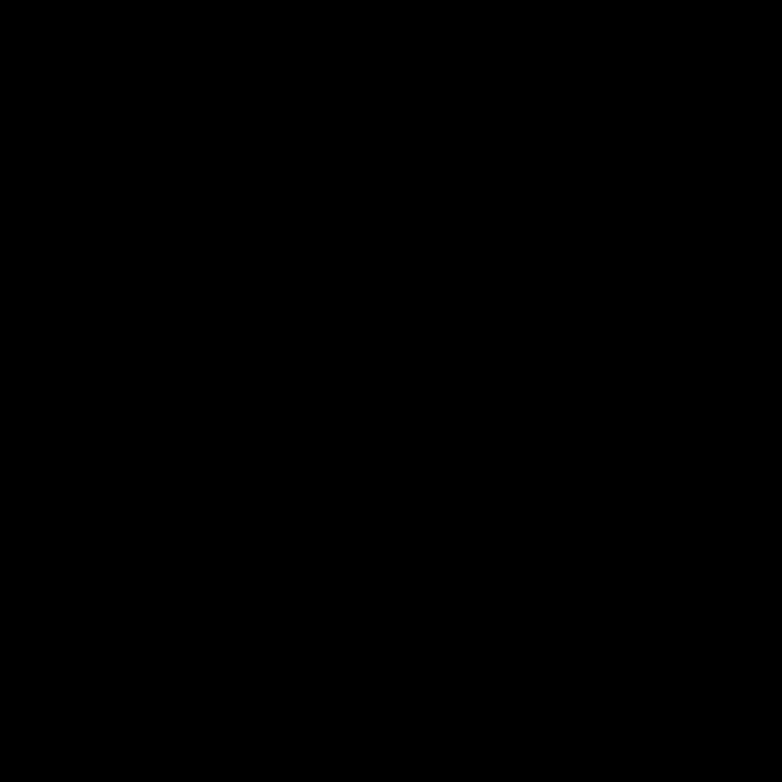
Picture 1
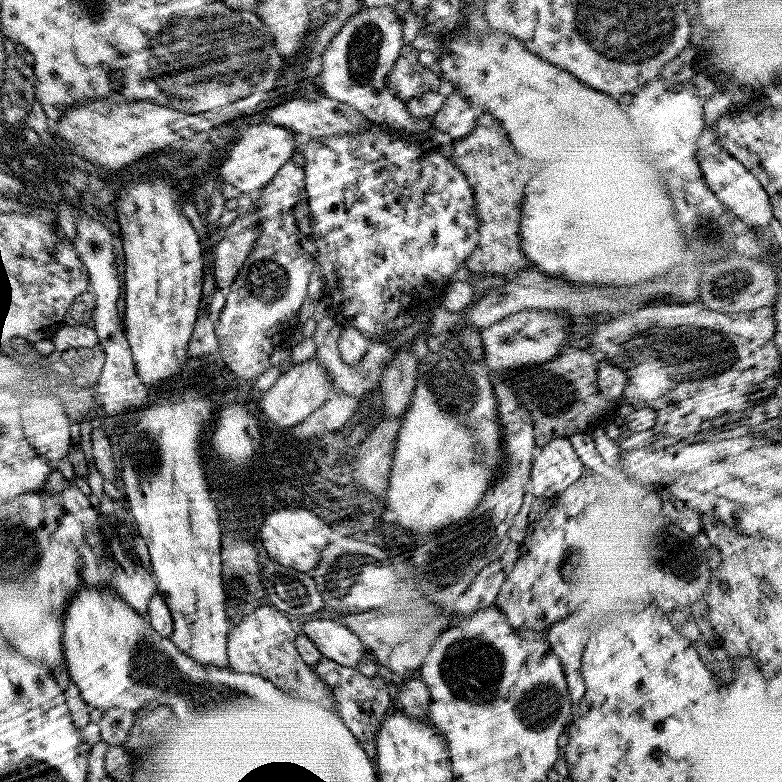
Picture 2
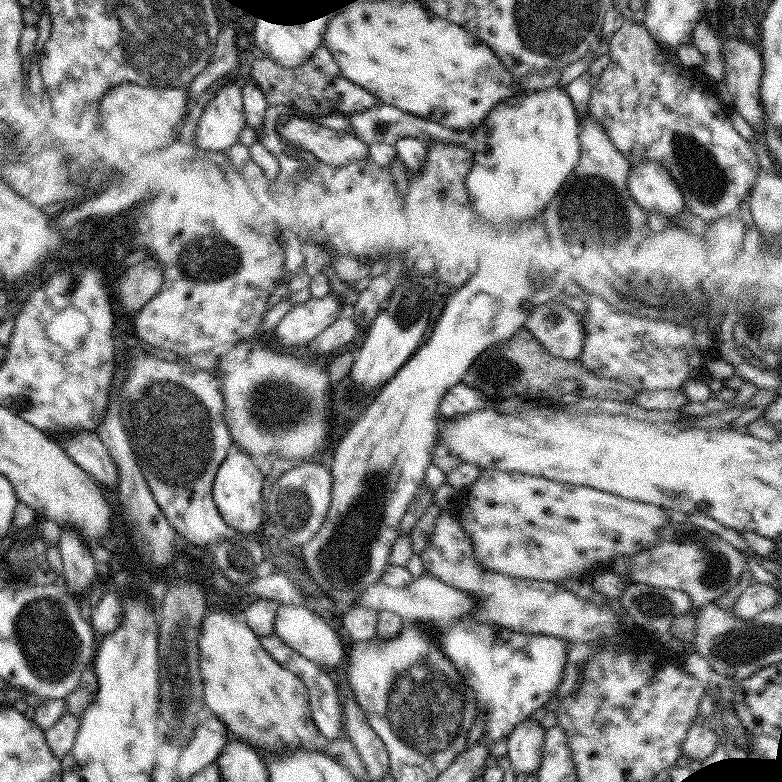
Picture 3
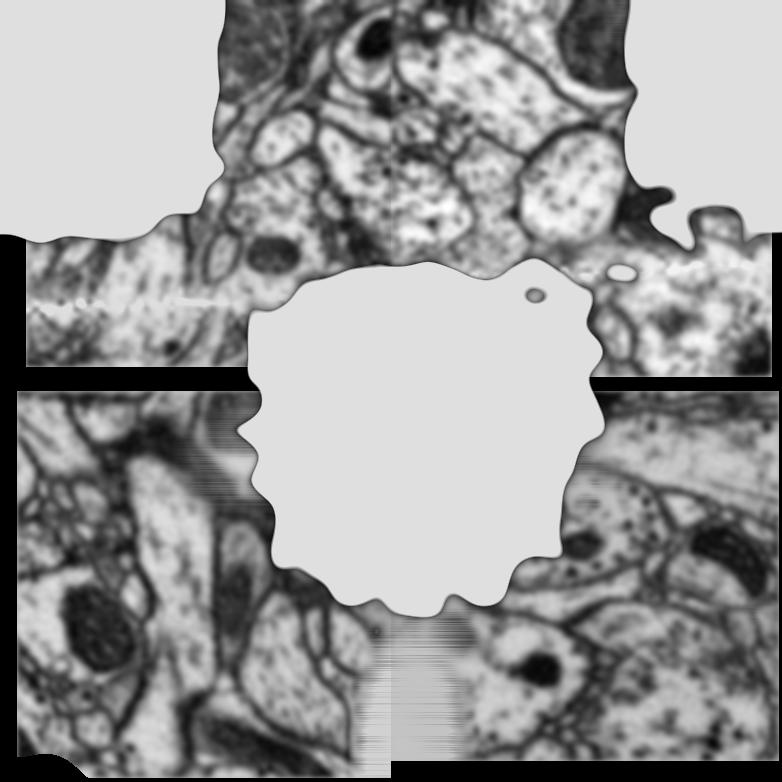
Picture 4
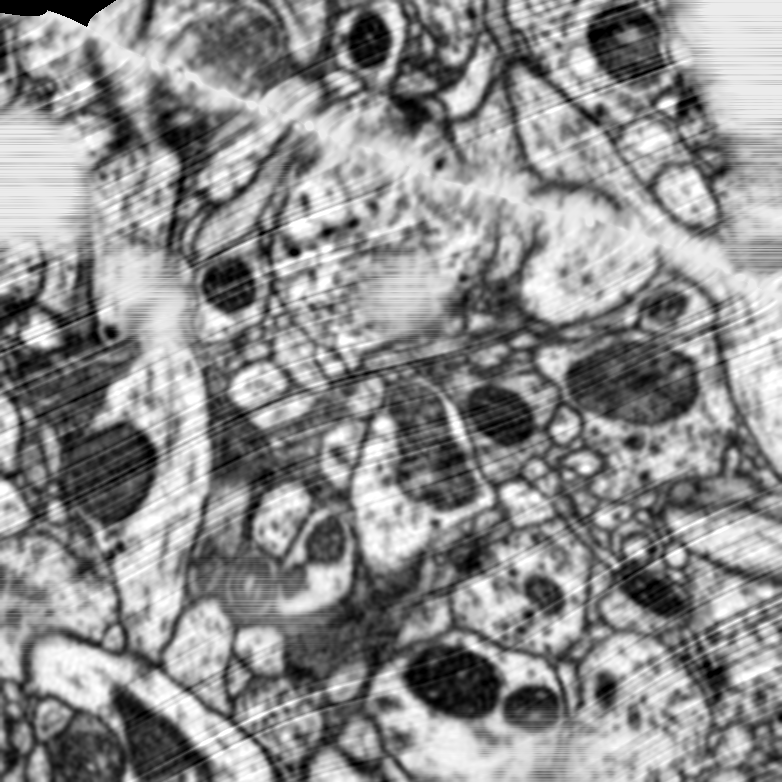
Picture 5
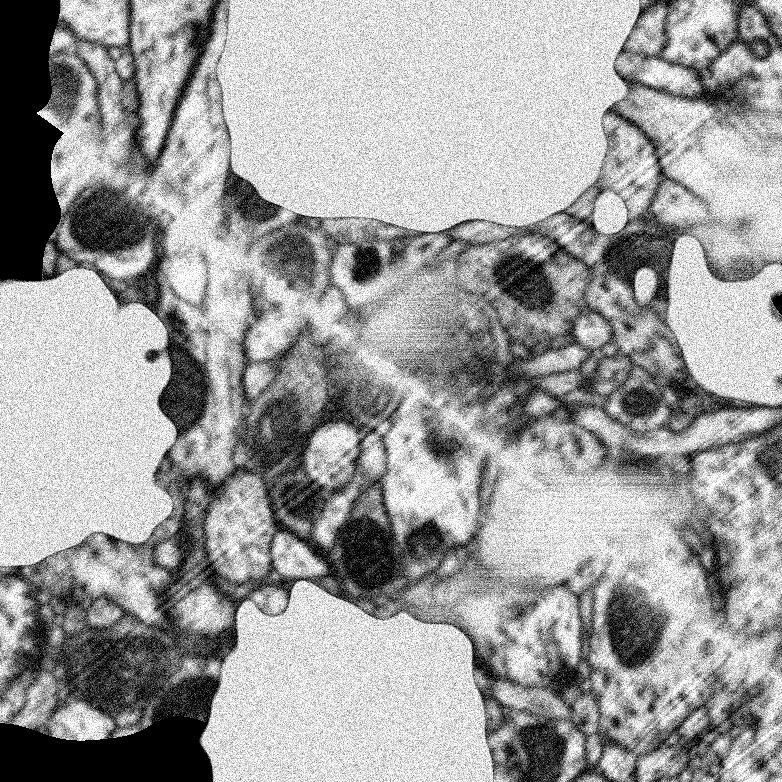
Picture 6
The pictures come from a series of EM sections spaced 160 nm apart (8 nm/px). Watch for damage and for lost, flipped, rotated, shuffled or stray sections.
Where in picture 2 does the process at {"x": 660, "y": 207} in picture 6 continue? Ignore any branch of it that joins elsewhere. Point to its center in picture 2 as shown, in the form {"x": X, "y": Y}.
{"x": 741, "y": 287}

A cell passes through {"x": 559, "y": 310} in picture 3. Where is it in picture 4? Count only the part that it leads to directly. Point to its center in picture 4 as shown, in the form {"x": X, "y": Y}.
{"x": 614, "y": 332}

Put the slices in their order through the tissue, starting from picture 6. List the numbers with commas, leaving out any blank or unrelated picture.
6, 5, 2, 4, 3

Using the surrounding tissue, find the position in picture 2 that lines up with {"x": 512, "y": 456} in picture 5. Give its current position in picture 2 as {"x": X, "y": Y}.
{"x": 552, "y": 427}

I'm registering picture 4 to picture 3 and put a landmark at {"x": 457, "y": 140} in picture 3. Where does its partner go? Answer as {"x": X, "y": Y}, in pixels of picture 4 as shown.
{"x": 511, "y": 152}

